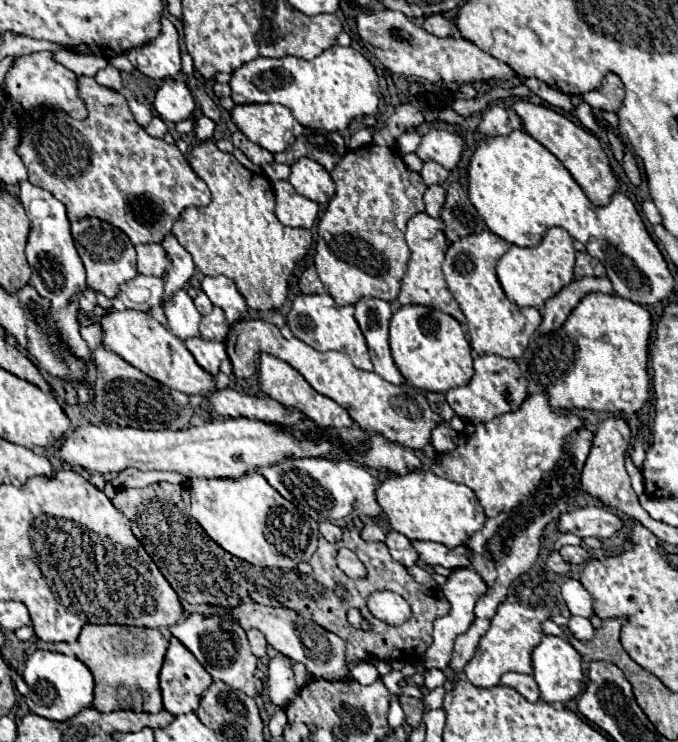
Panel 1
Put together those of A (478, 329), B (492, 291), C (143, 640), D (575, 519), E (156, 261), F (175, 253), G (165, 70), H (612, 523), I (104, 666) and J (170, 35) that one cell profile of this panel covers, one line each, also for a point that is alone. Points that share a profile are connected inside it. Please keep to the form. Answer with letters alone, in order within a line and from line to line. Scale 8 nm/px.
A B
C I
D H
E
F
G J

